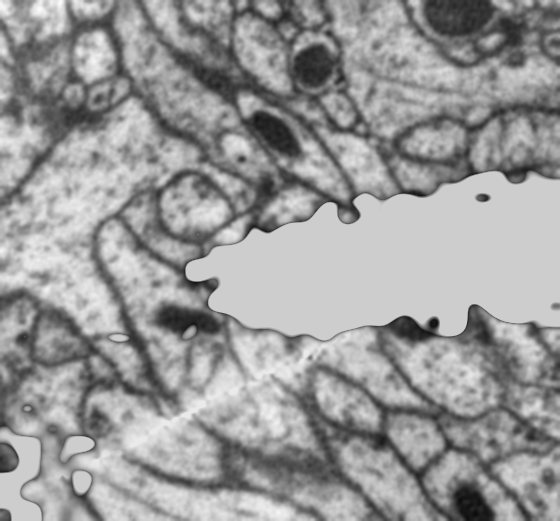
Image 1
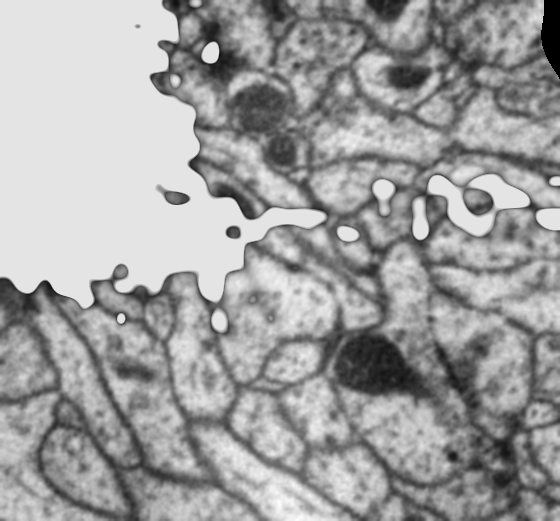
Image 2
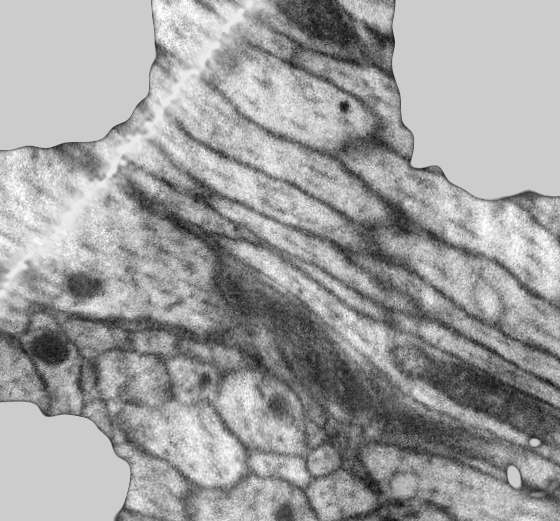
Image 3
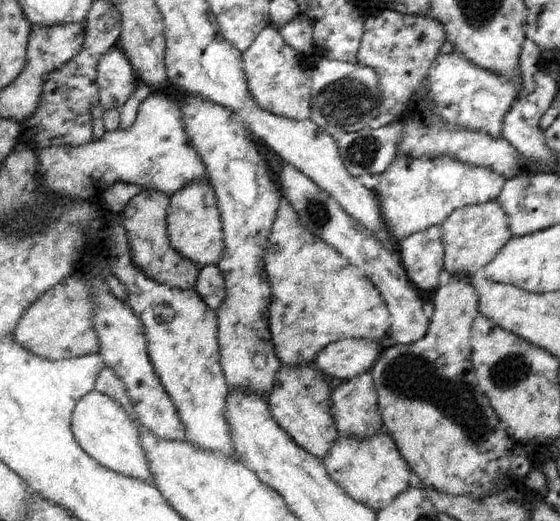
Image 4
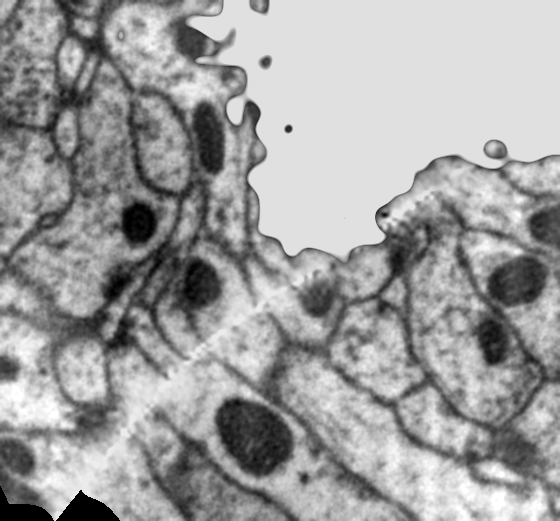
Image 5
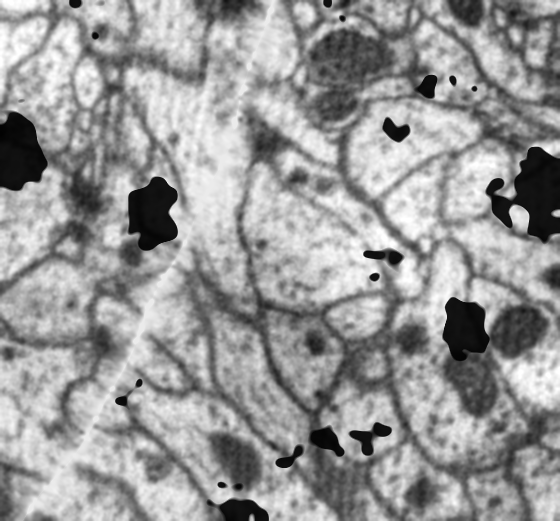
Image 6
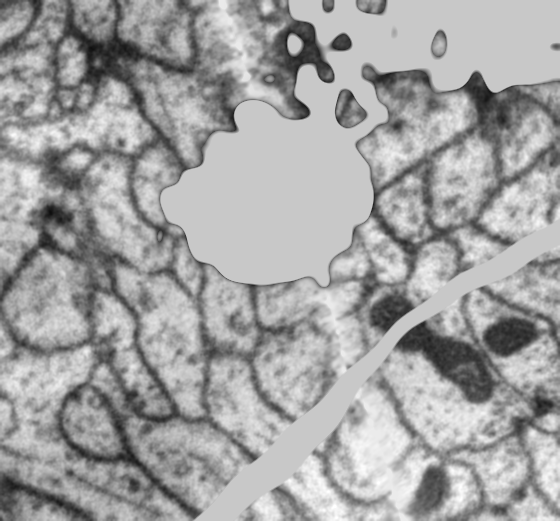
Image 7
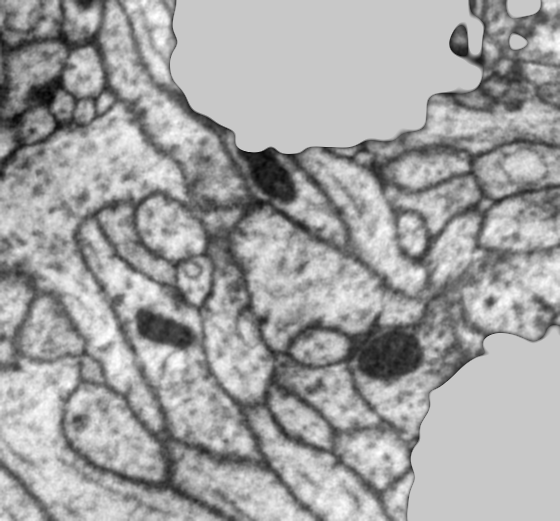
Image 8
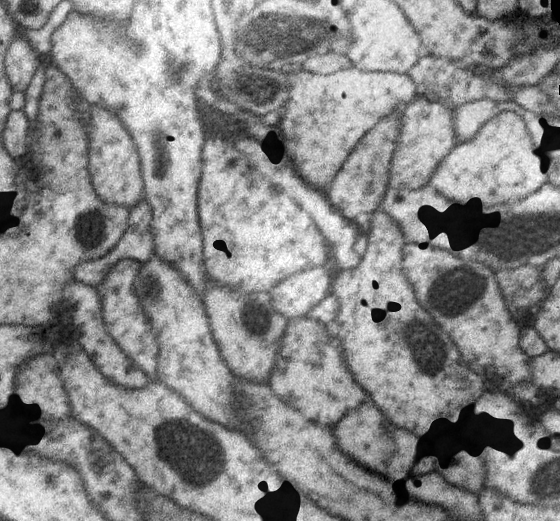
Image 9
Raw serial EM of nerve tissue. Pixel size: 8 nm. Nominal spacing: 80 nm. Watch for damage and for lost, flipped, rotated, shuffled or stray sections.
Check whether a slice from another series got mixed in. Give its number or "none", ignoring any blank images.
3

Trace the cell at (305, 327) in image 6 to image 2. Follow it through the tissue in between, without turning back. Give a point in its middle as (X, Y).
(255, 420)

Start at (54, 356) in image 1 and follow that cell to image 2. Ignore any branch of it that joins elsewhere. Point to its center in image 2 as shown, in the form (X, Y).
(15, 367)

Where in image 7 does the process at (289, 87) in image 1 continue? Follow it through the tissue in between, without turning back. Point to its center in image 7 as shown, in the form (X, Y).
(184, 106)

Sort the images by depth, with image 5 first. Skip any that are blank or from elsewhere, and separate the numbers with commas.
5, 9, 6, 7, 4, 2, 8, 1

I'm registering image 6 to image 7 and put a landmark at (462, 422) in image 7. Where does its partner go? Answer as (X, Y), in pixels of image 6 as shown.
(457, 432)

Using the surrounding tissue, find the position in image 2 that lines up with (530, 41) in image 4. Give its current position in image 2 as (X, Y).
(442, 28)

